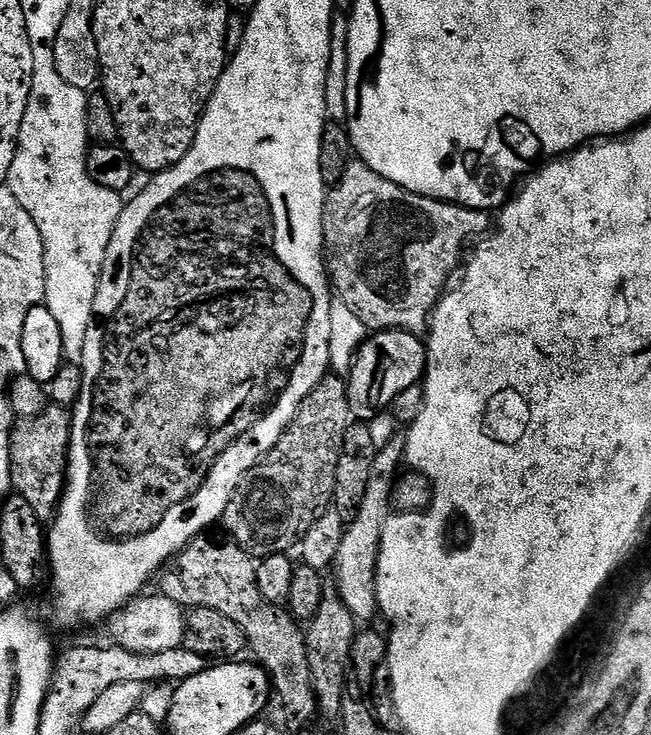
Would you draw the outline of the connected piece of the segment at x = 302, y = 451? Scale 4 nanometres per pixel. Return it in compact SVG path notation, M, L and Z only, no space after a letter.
M335 374L323 376L302 402L298 414L292 419L292 425L282 434L278 443L240 479L232 501L224 512L222 524L229 528L225 529L232 539L253 558L273 556L279 552L291 553L308 533L310 526L318 522L320 515L333 507L338 458L342 454L342 442L352 419L353 414L348 405L347 379Z

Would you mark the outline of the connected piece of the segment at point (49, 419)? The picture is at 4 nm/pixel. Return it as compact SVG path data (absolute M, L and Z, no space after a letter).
M50 406L29 420L17 419L12 430L12 483L15 495L26 498L38 518L45 522L57 515L66 496L68 448L72 444L72 412Z

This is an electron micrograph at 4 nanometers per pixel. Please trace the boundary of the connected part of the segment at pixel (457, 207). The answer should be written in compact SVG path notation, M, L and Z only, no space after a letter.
M353 158L346 166L346 174L342 174L342 178L338 183L327 189L324 198L324 255L330 283L335 295L340 296L342 302L346 302L346 306L350 306L350 310L354 310L354 314L358 314L358 318L362 318L365 329L400 328L404 332L423 333L431 321L432 311L435 310L437 302L440 301L440 297L446 291L444 283L447 282L448 275L456 267L457 271L465 259L466 249L469 247L468 239L471 236L476 236L475 238L483 237L489 231L488 216L487 211L479 208L464 208L460 204L448 204L445 200L435 200L434 198L414 194L410 190L382 178L382 174L374 174L374 170L370 170L370 166L366 166L358 158Z

